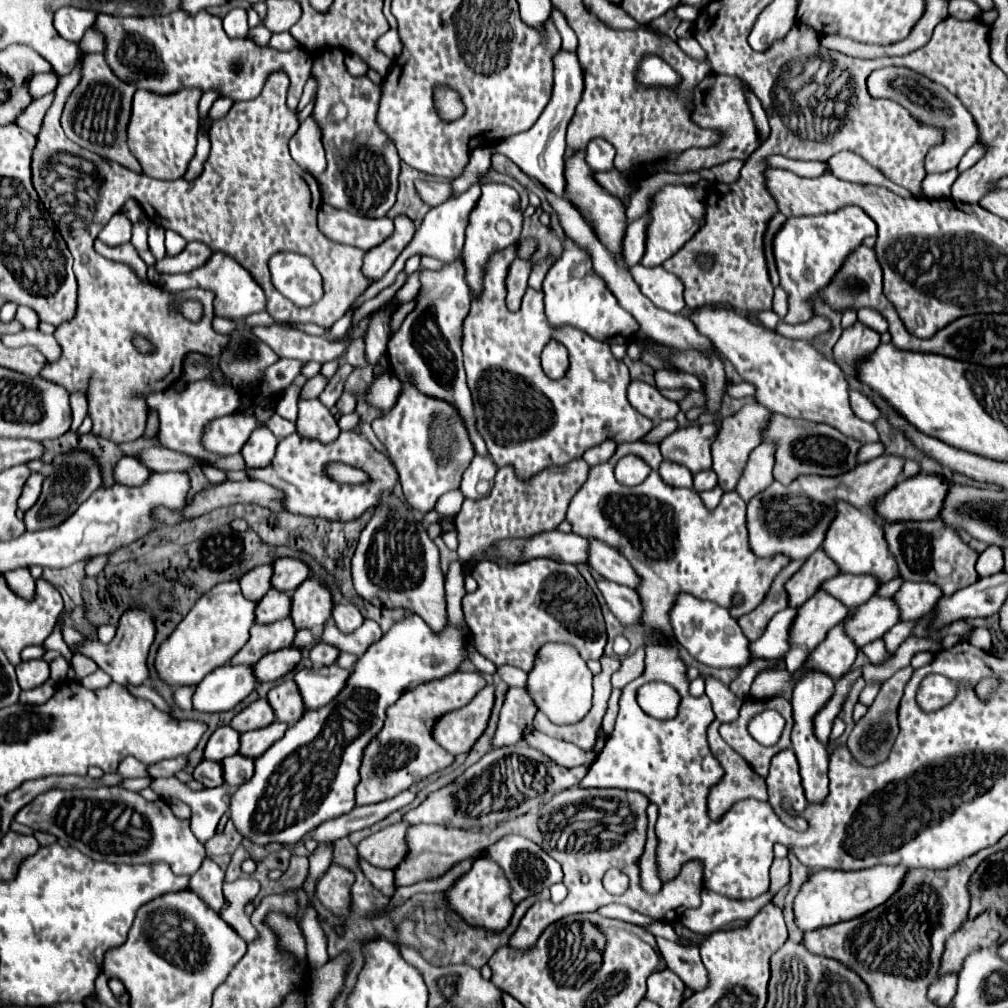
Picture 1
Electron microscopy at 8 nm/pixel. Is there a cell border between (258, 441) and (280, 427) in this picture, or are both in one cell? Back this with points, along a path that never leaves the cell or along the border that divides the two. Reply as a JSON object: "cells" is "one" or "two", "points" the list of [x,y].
{"cells":"two","points":[[263,424],[264,427],[268,428],[268,431],[272,432],[272,435],[275,435],[275,438],[278,441]]}

